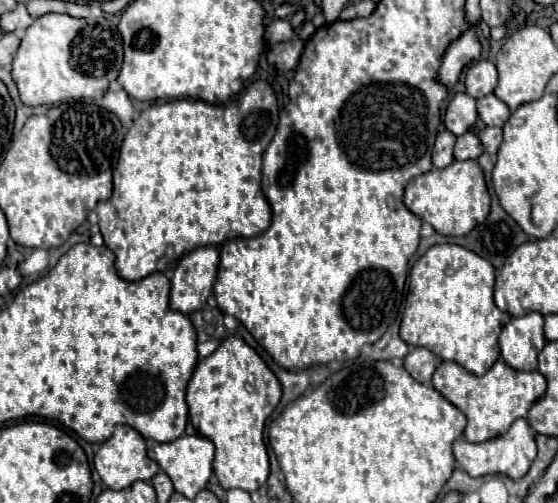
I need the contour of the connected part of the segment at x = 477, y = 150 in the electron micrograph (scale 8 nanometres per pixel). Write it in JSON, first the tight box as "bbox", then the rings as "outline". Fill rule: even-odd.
{"bbox":[455,132,483,160],"outline":[[[465,132],[457,138],[457,144],[455,144],[457,160],[477,160],[481,154],[483,154],[483,144],[477,134]]]}

